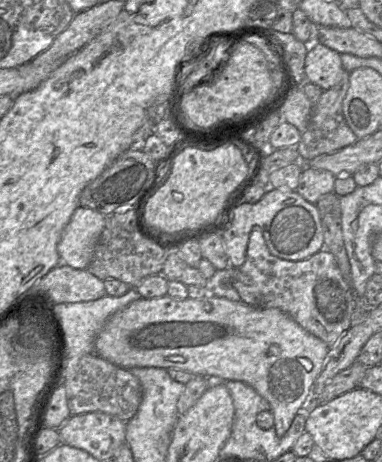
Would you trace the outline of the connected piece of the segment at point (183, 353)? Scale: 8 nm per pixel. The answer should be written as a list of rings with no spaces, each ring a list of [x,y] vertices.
[[[209,293],[203,298],[177,300],[168,294],[152,299],[138,299],[114,313],[95,340],[95,353],[124,368],[156,367],[179,369],[196,376],[220,377],[251,386],[270,405],[278,437],[286,434],[300,407],[323,369],[329,347],[277,308],[259,309],[242,301],[231,301]]]

